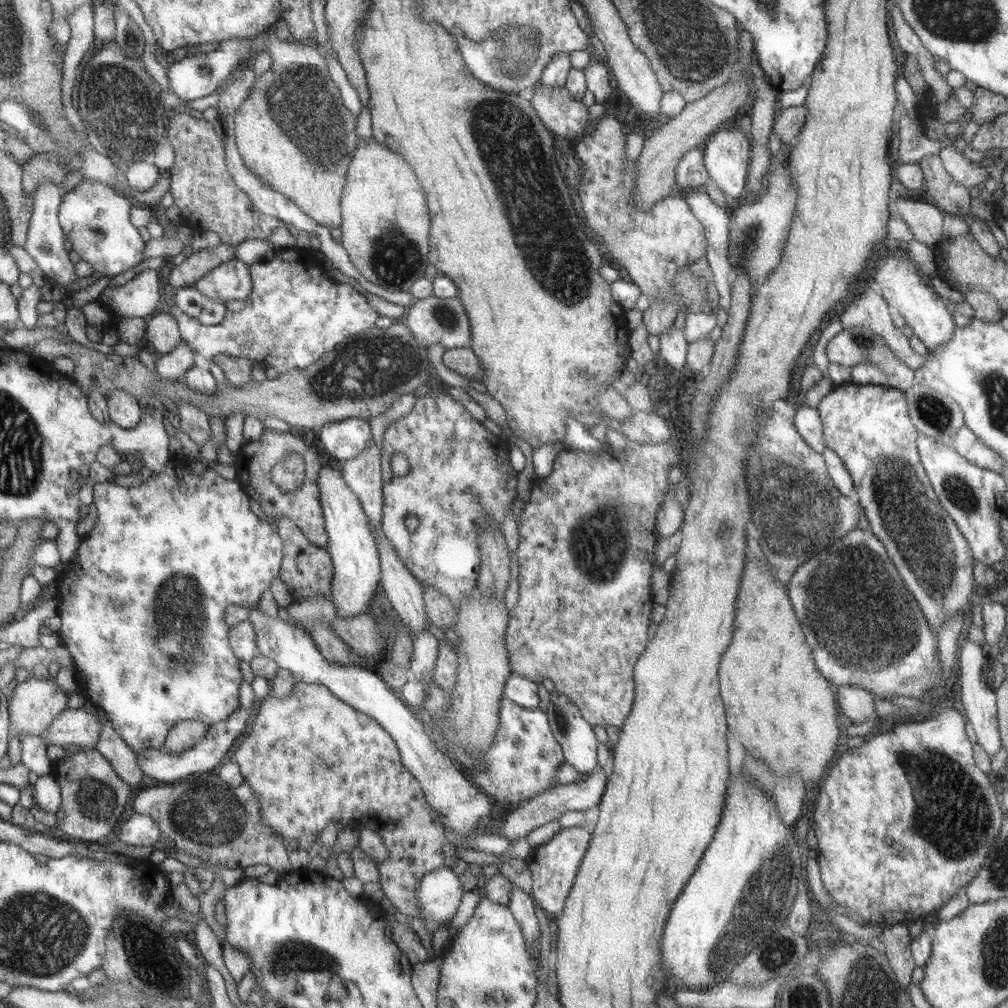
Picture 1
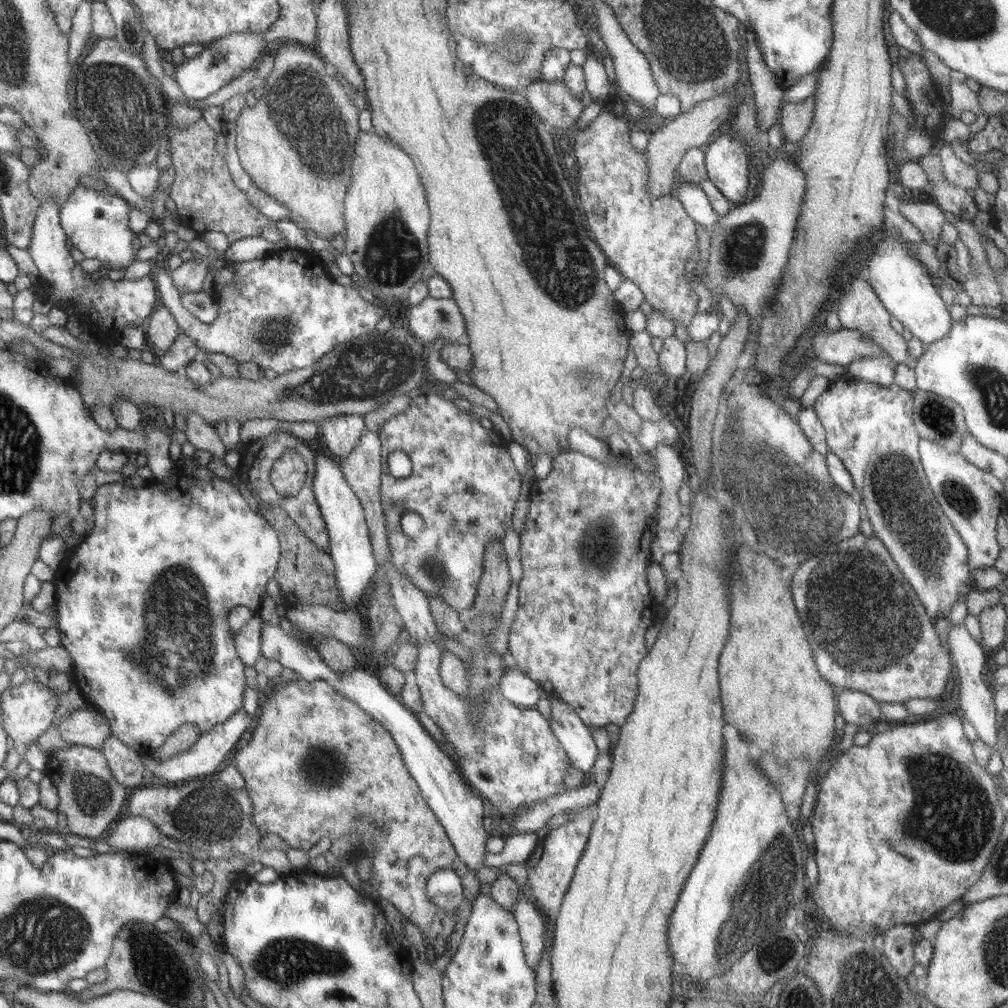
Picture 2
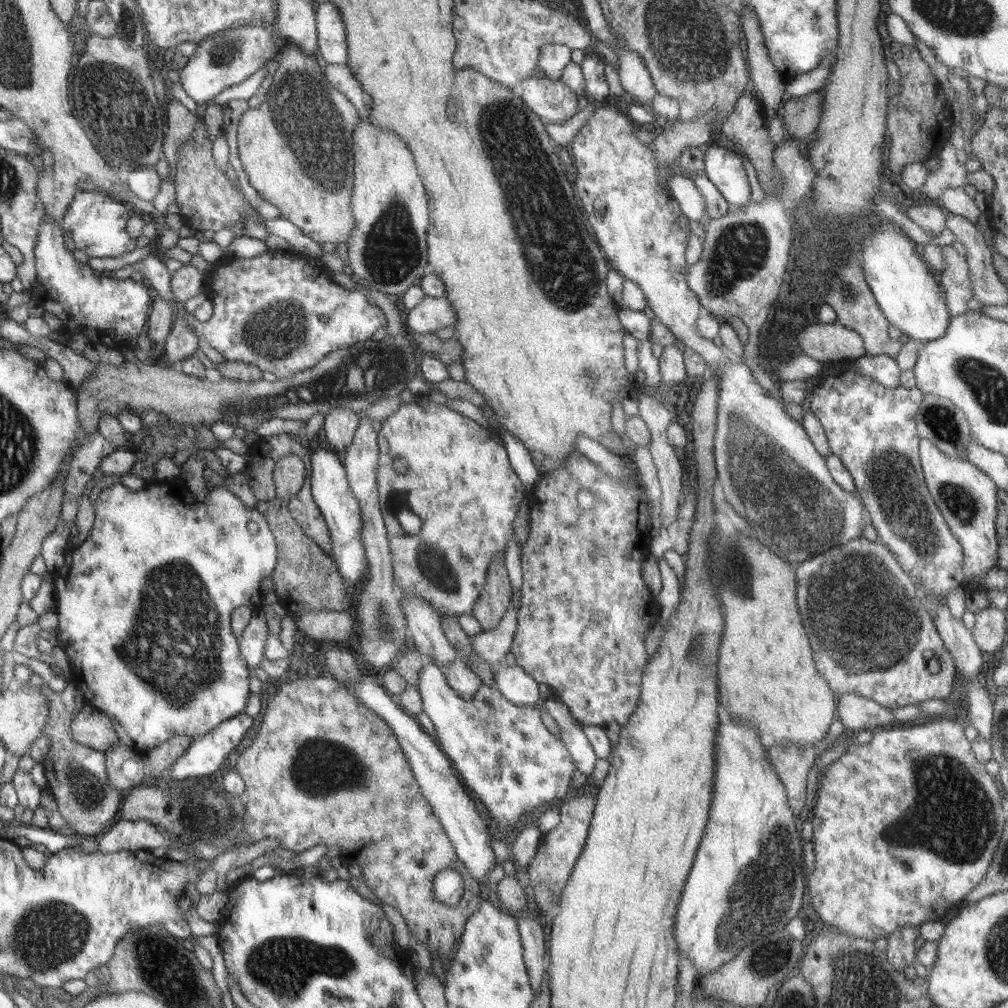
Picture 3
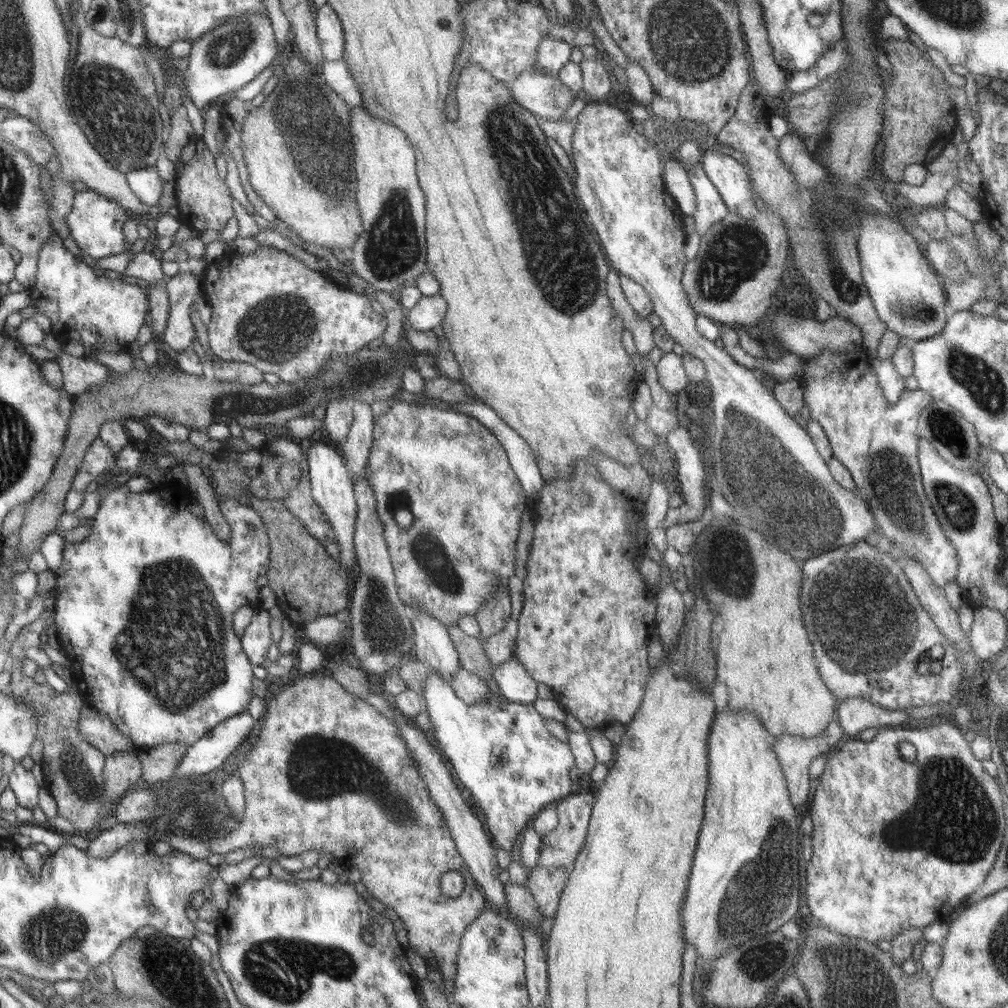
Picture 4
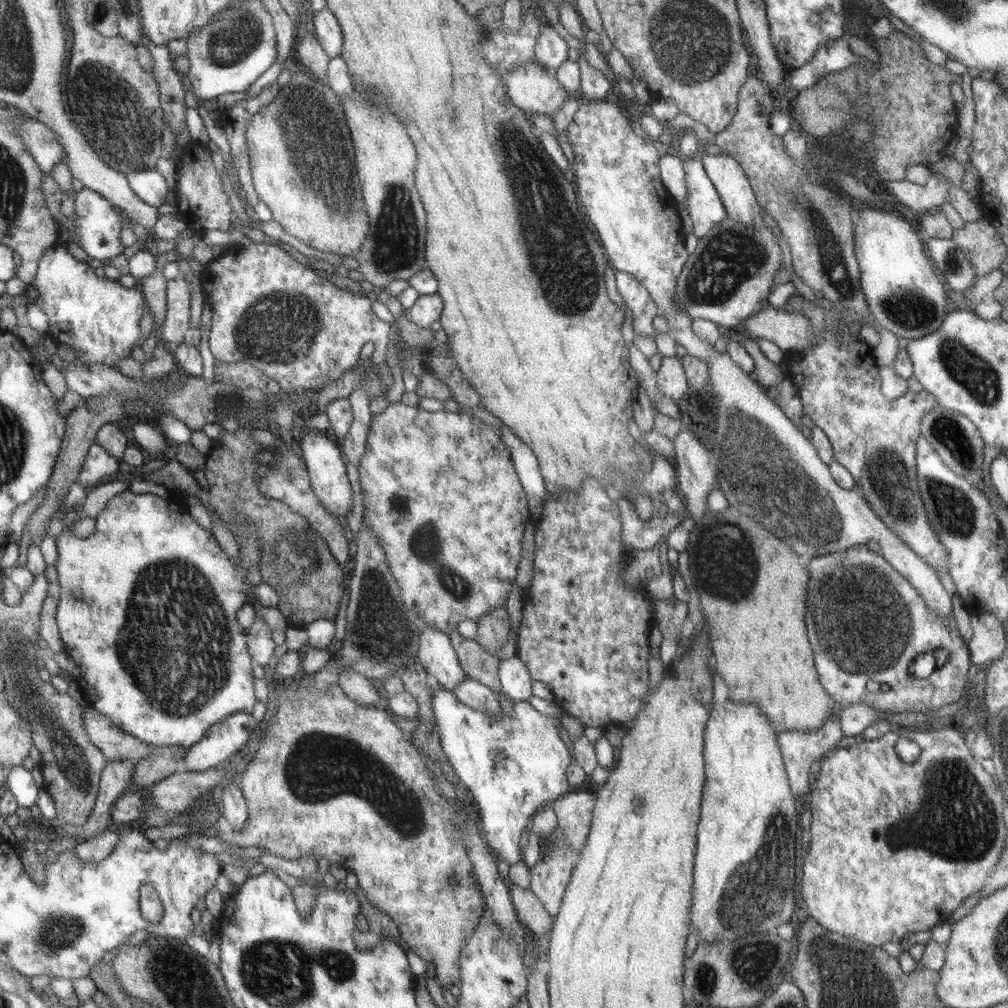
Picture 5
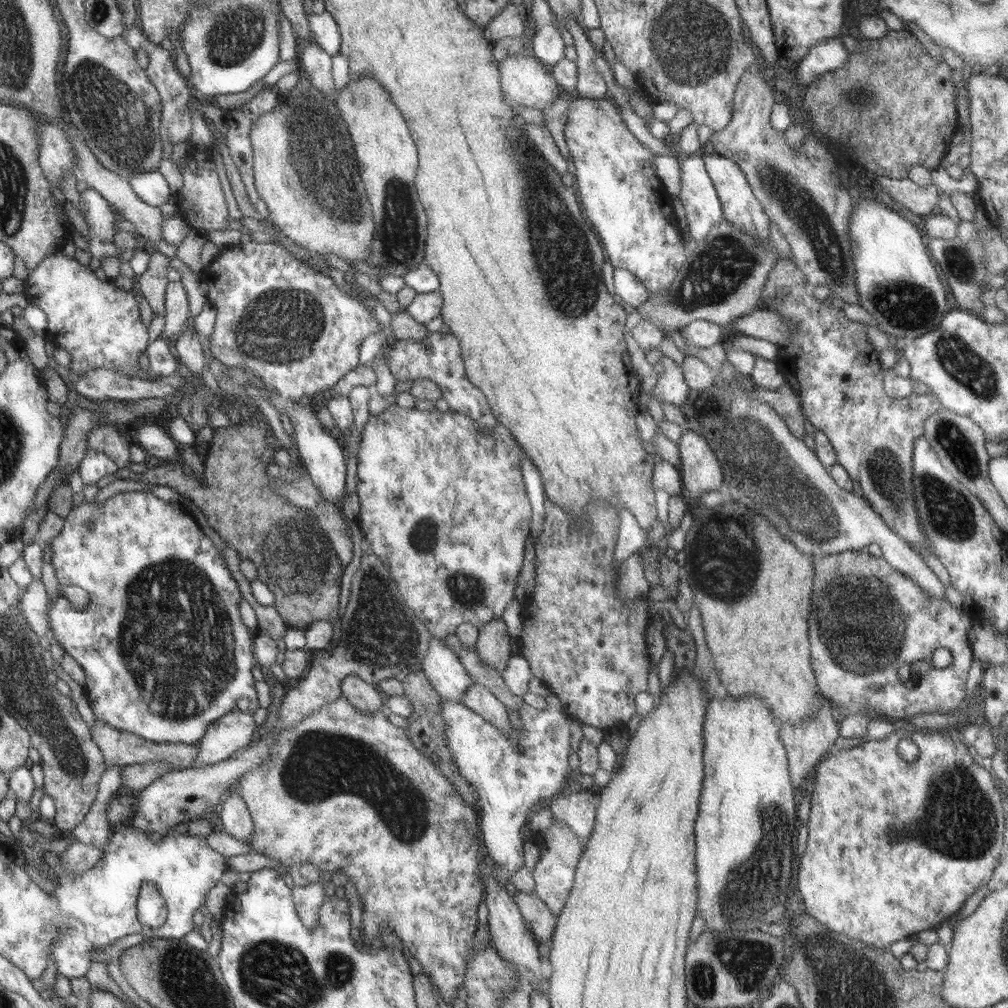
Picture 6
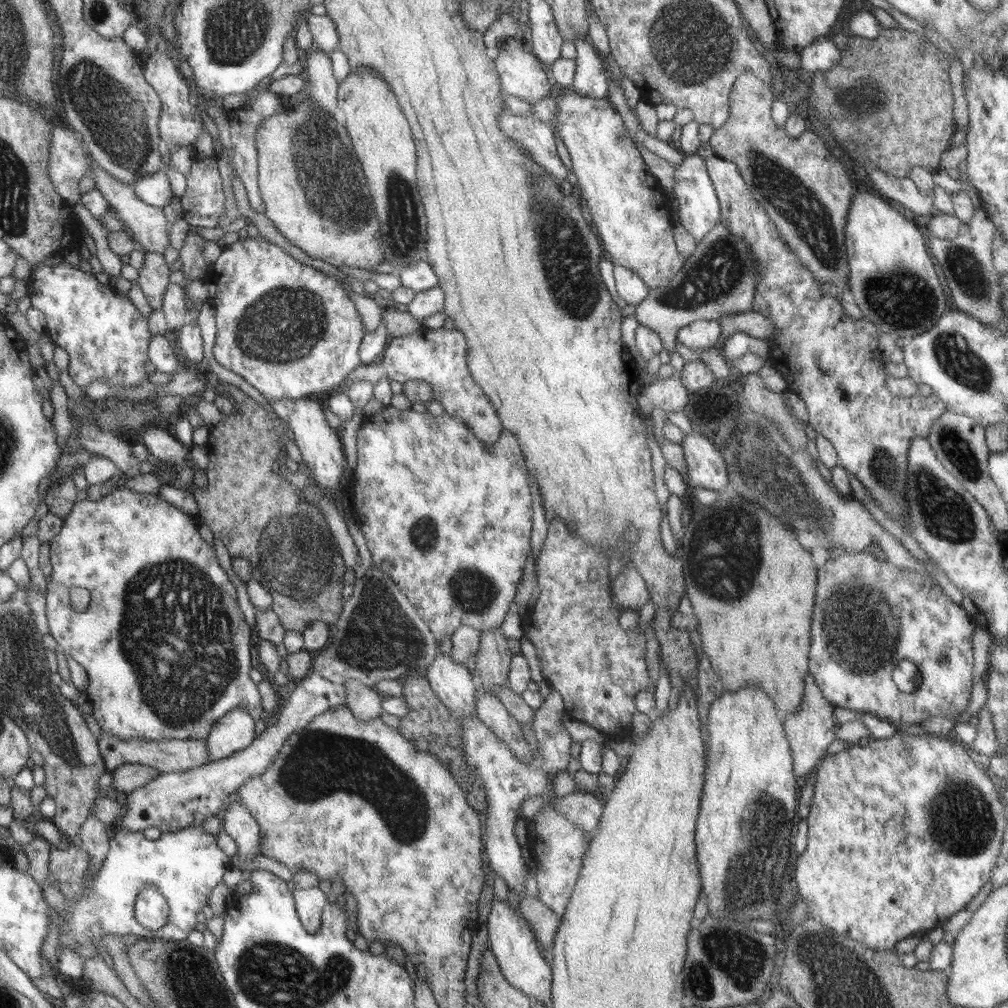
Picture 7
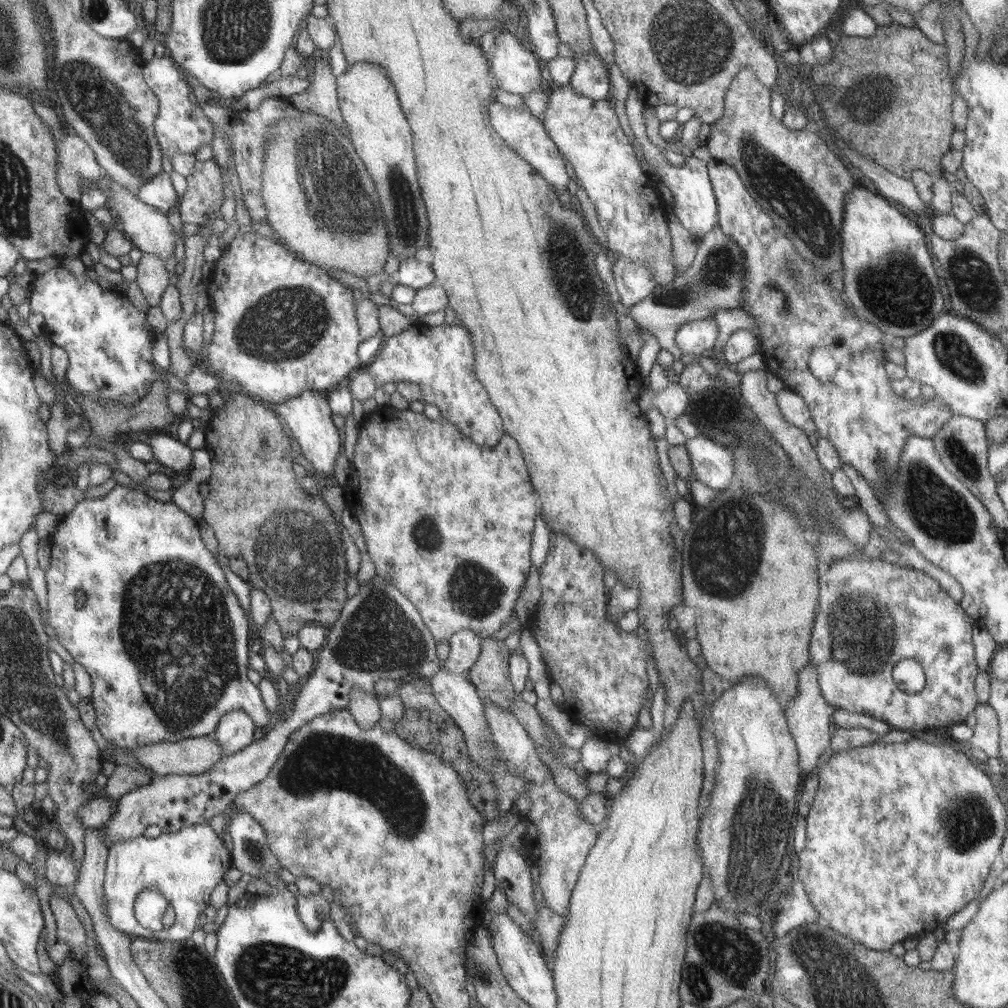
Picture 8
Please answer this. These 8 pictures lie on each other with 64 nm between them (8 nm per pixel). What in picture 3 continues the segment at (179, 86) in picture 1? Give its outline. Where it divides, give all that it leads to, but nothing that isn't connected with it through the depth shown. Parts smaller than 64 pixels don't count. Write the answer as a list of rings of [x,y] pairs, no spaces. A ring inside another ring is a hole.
[[[255,21],[250,25],[228,28],[227,31],[208,36],[200,40],[194,55],[189,57],[184,68],[178,70],[180,83],[186,93],[200,105],[210,103],[210,98],[218,96],[224,88],[230,88],[248,79],[256,70],[260,70],[268,58],[276,54],[274,38],[263,21]]]

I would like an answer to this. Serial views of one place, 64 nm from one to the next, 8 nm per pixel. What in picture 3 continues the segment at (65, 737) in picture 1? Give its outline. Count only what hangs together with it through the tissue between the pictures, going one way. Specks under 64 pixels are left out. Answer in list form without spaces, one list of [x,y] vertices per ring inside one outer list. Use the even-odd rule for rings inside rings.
[[[85,705],[76,715],[75,722],[72,722],[71,734],[80,744],[107,752],[108,747],[120,743],[120,736],[114,732],[112,723],[106,713],[98,711],[91,705]]]

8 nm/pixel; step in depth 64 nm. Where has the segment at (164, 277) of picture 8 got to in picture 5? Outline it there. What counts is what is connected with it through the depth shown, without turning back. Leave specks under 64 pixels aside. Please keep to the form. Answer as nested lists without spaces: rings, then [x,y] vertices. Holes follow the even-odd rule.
[[[164,254],[156,256],[156,270],[150,276],[142,277],[142,292],[147,297],[150,312],[154,314],[154,326],[160,325],[167,312],[167,282],[162,272],[168,262]]]

